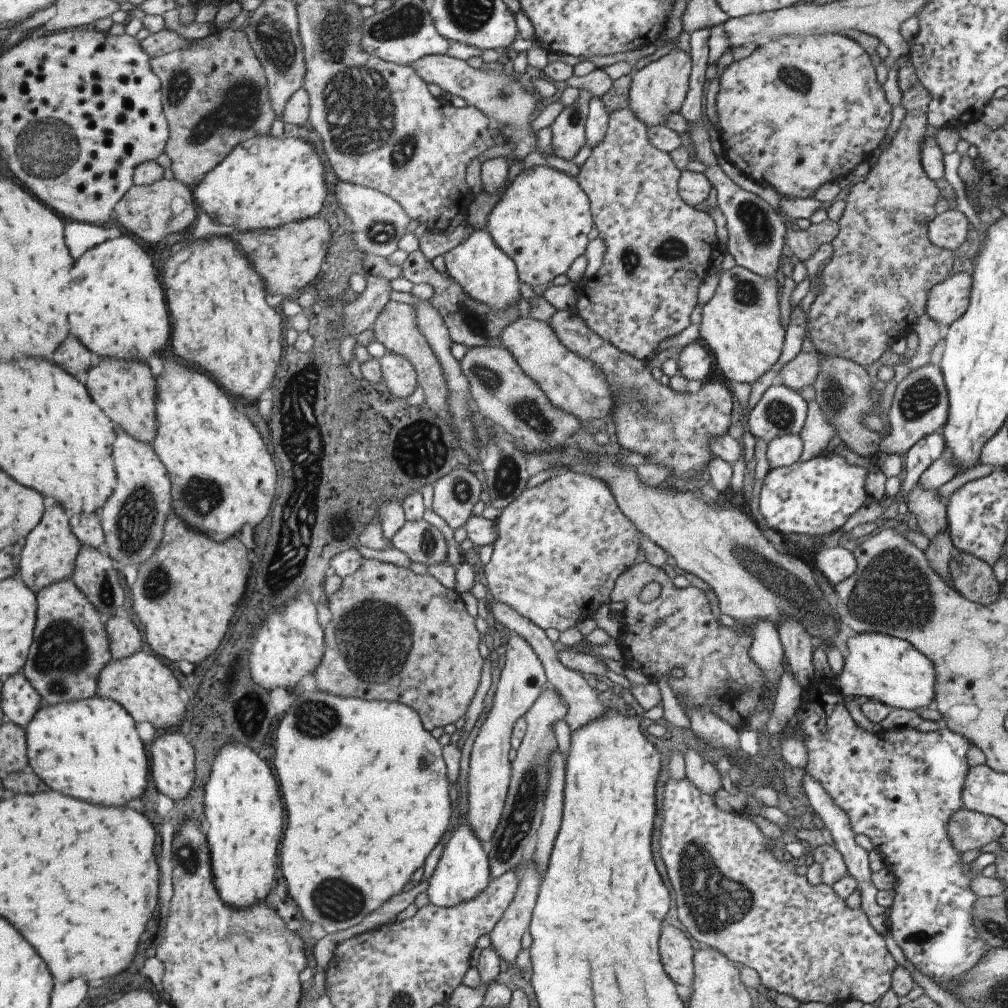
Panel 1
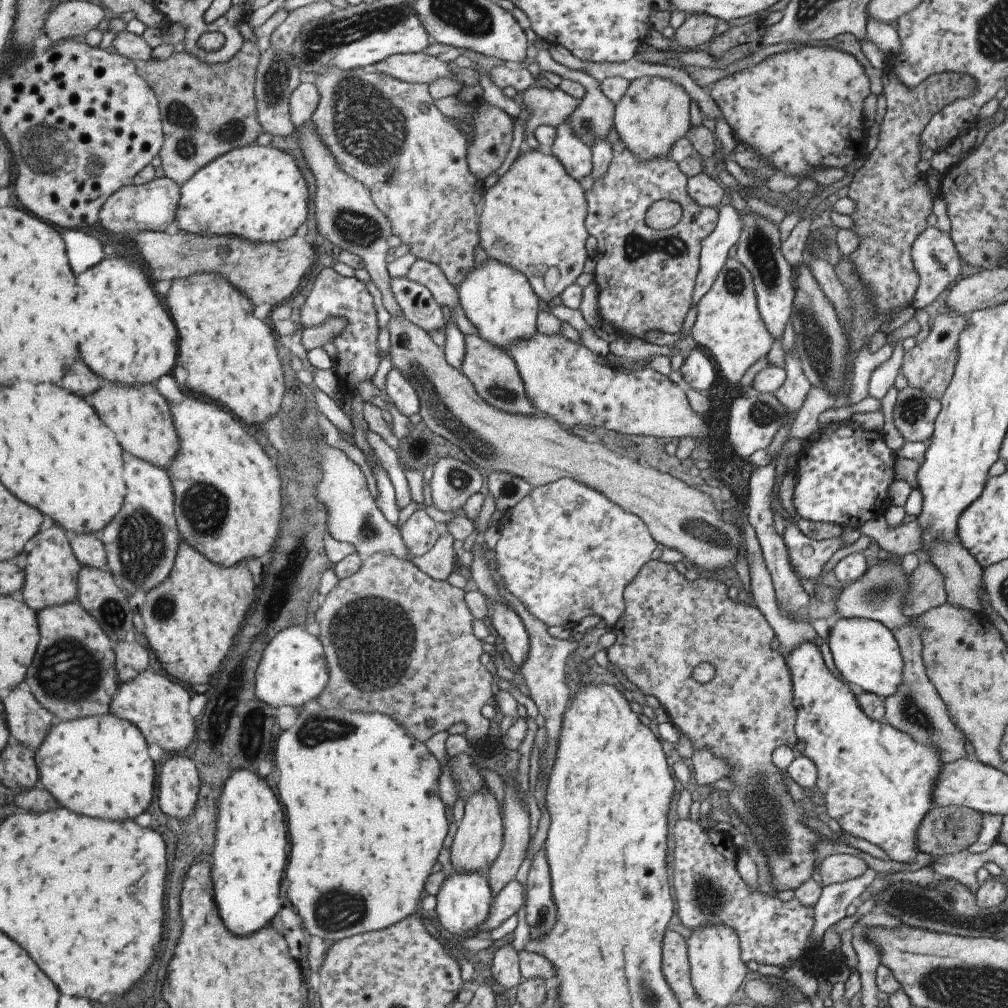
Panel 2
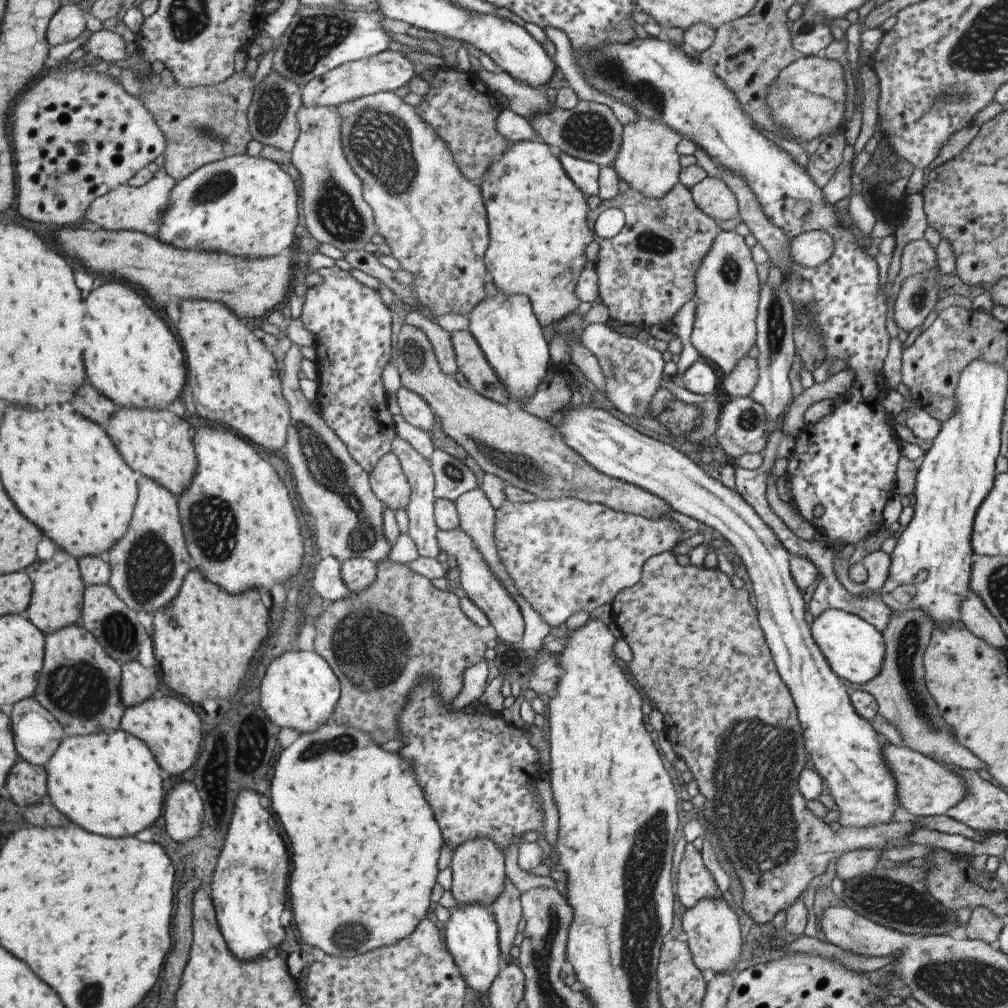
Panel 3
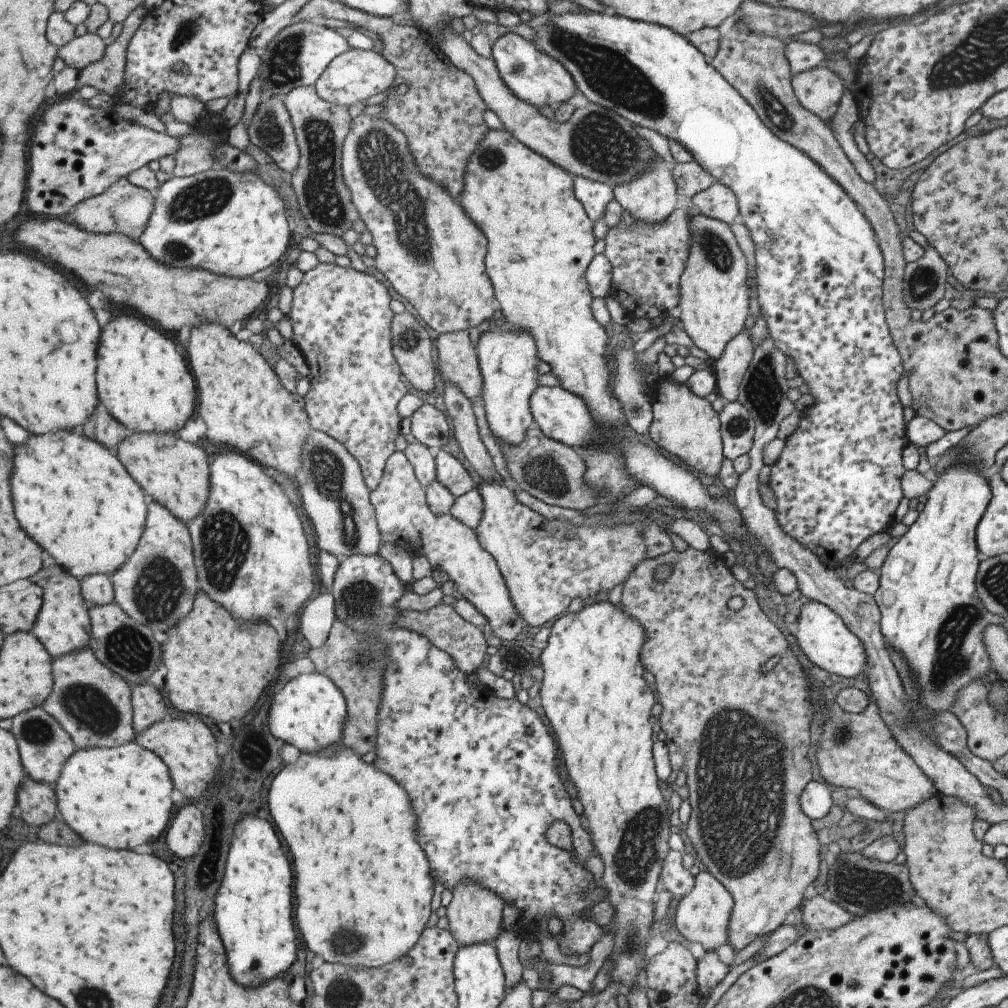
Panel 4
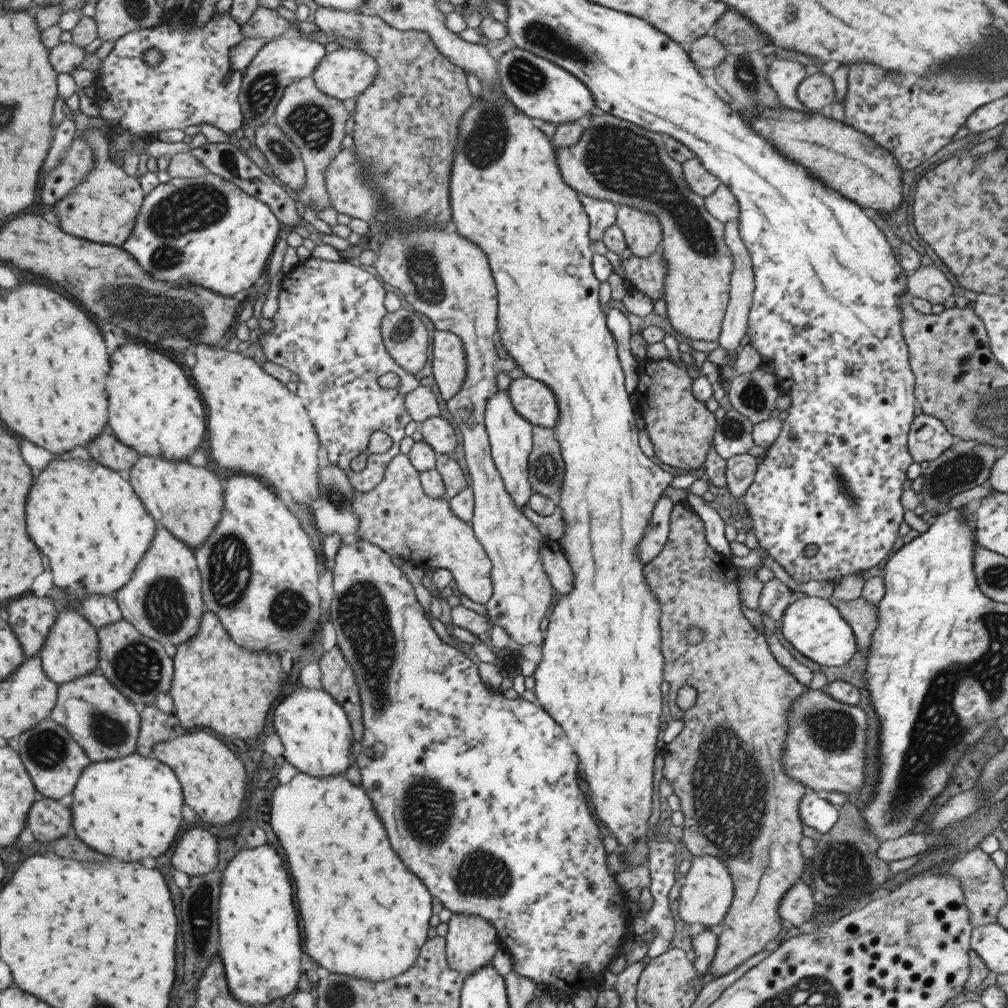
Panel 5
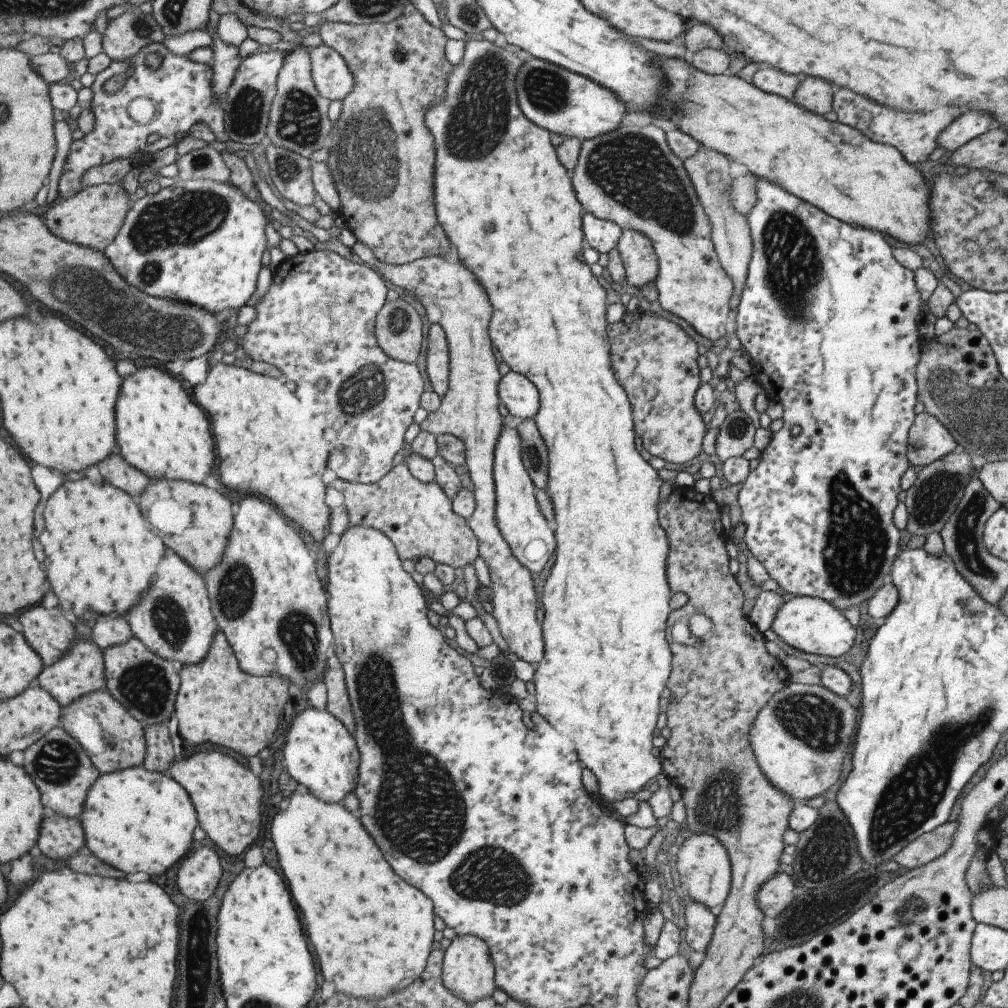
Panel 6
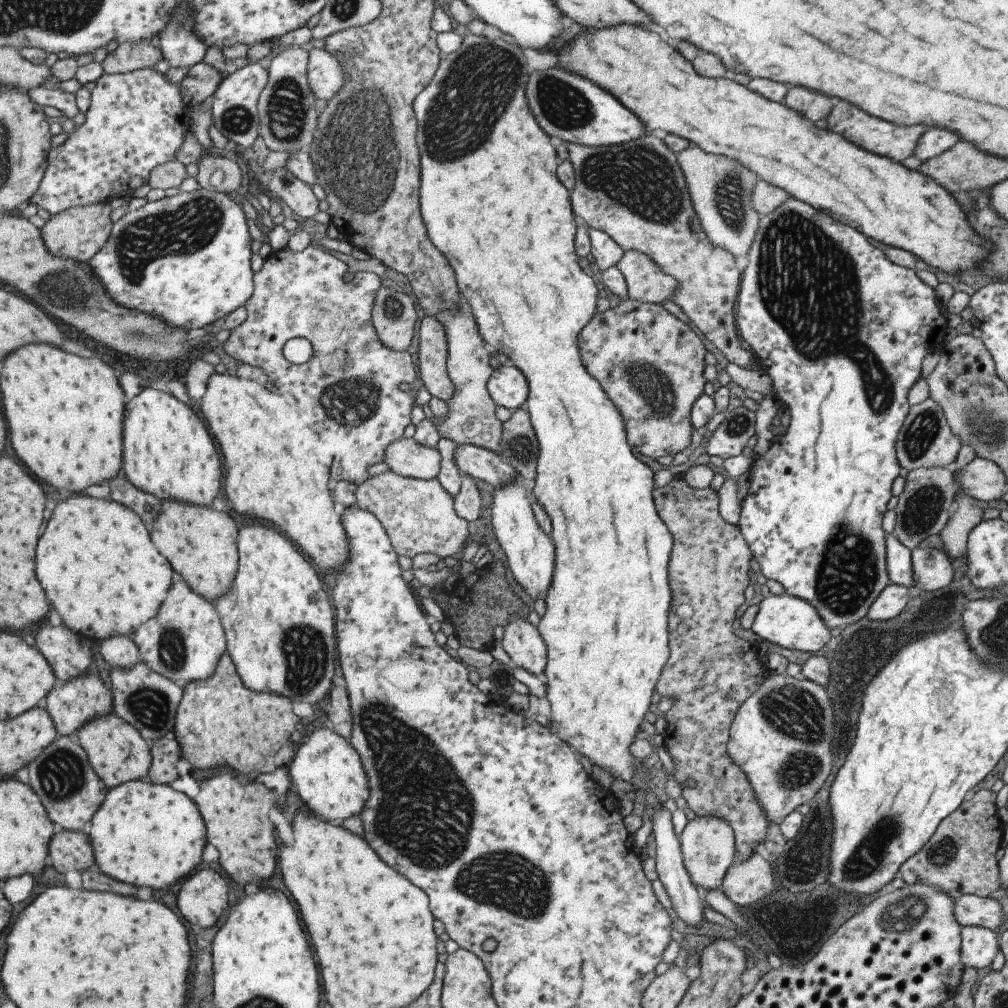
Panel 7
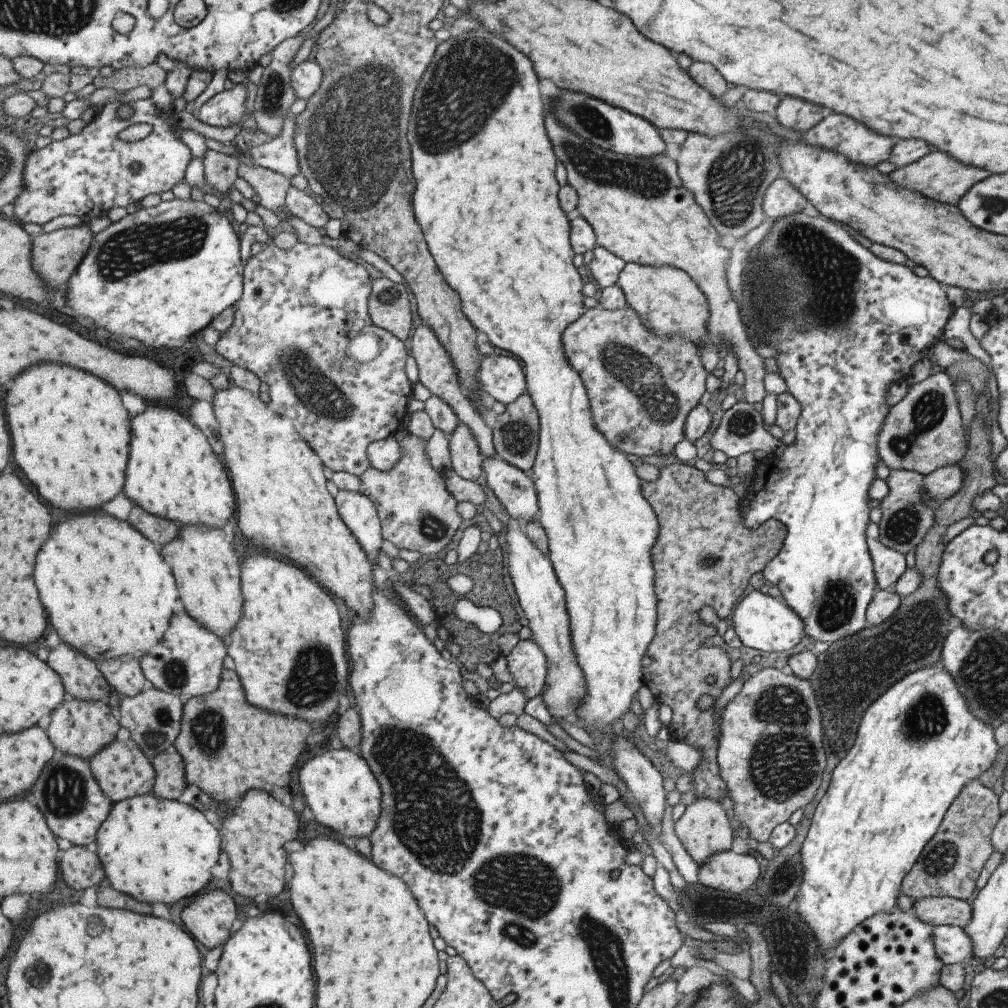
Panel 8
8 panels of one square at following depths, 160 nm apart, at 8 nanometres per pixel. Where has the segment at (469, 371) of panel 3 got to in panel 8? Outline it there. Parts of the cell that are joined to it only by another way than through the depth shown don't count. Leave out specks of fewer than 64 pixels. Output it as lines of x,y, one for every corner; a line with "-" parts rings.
419,324
409,340
409,350
411,356
417,364
419,375
419,383
424,386
431,395
443,400
453,410
458,423
465,424
469,427
469,431
474,436
474,440
480,451
480,455
484,458
491,458
495,455
492,445
492,430
487,428
482,420
479,412
476,411
472,403
468,400
467,388
464,388
457,379
457,372
453,368
451,358
447,356
447,350
443,348
443,344
439,344
439,338
435,336
435,332
427,326
427,324

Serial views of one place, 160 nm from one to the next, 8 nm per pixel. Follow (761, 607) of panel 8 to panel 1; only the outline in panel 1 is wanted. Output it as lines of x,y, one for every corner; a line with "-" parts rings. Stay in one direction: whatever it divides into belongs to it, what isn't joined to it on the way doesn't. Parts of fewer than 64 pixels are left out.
853,632
844,642
842,655
843,670
831,680
842,698
861,695
893,708
914,711
933,705
935,673
932,662
907,641
883,633

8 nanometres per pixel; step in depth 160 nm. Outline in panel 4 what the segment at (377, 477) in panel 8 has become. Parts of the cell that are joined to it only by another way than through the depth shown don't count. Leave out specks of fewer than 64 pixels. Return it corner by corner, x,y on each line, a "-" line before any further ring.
393,451
390,458
386,460
381,482
370,491
369,496
371,506
374,508
374,519
379,531
380,545
384,542
391,542
405,551
411,550
411,554
414,556
423,556
432,569
443,570
457,586
457,592
486,618
492,633
500,640
515,641
515,636
522,634
525,624
511,604
506,584
493,557
481,548
472,528
453,518
449,512
434,515
428,509
424,489
414,477
411,463
401,451

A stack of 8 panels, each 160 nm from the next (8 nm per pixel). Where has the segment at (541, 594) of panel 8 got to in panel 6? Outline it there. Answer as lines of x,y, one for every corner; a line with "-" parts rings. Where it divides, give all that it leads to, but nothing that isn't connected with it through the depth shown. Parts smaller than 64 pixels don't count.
502,424
492,460
495,524
519,564
530,573
539,574
543,566
549,562
549,558
553,556
553,548
555,548
553,528
541,516
533,495
534,484
521,462
518,432
516,428
505,428
505,426
506,424

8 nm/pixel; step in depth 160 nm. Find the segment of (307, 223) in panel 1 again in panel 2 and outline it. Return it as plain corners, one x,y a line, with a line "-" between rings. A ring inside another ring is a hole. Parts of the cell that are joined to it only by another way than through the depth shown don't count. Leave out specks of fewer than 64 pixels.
143,231
131,237
145,264
157,280
159,292
167,296
177,278
189,278
199,273
213,273
226,277
235,288
251,296
251,304
270,304
272,308
290,303
315,260
313,246
301,238
292,236
278,243
251,243
231,235
201,236
181,231
-
283,243
283,252
281,252

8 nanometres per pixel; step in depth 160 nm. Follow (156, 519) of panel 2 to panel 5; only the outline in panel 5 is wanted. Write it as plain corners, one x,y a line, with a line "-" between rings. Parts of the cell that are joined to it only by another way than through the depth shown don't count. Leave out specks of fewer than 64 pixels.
159,527
151,548
136,568
135,576
115,594
115,599
122,608
124,618
139,632
178,648
199,634
203,617
208,611
202,582
195,550
169,529

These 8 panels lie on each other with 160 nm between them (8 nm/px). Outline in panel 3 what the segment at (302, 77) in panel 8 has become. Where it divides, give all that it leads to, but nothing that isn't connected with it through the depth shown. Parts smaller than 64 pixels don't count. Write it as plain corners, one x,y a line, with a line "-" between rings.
385,49
373,56
335,65
325,74
308,82
302,92
305,106
336,107
355,99
366,97
383,91
394,91
395,88
407,84
413,74
413,65
397,51

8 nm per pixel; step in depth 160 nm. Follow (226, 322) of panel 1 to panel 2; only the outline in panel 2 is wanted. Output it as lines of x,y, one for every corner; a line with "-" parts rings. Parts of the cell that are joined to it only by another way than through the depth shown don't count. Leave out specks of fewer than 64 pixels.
199,273
183,280
175,279
172,286
167,304
175,316
175,324
179,324
179,364
189,372
189,388
211,400
227,404
227,408
231,408
231,412
249,426
265,424
273,416
278,416
286,395
287,374
285,364
281,364
281,358
277,356
277,336
273,328
253,316
253,304
233,288
226,277

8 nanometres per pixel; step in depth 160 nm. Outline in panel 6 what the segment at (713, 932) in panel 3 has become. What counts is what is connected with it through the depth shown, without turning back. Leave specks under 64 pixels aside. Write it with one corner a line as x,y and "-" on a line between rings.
691,833
676,854
676,870
681,888
679,893
708,909
723,904
730,887
730,860
720,840
707,833

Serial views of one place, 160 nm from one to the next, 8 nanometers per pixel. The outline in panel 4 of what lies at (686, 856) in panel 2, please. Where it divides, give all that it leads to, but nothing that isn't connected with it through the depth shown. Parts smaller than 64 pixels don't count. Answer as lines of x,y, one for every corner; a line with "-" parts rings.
671,851
663,857
658,876
658,889
683,896
693,886
693,876
681,866
682,852

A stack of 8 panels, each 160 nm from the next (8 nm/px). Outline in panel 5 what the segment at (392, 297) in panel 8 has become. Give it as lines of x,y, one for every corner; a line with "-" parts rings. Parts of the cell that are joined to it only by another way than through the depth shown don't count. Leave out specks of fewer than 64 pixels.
398,308
387,313
381,322
382,343
390,357
409,374
415,373
427,360
427,330
413,310

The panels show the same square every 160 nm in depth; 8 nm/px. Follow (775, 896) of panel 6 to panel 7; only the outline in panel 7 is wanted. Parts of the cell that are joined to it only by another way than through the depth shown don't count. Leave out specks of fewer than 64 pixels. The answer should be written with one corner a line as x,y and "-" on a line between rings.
751,853
746,859
736,859
727,867
720,886
733,904
747,906
776,890
772,865
760,855

